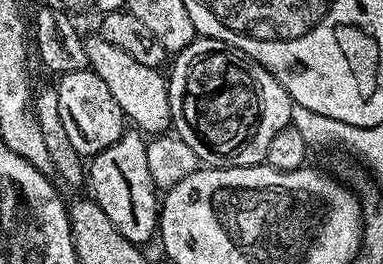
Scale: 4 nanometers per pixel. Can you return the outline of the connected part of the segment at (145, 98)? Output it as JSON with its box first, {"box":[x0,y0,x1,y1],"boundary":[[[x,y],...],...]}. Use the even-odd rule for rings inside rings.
{"box":[84,34,171,136],"boundary":[[[100,34],[87,35],[84,42],[91,71],[107,83],[112,98],[116,99],[116,104],[127,119],[144,134],[155,136],[165,133],[171,127],[171,106],[167,100],[168,82],[165,75],[157,68],[141,65],[136,58],[114,46]]]}

